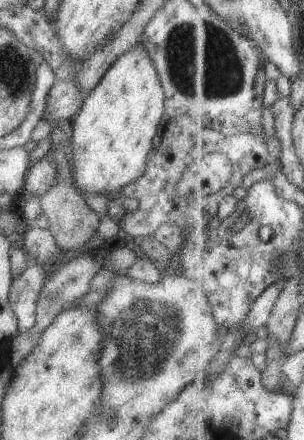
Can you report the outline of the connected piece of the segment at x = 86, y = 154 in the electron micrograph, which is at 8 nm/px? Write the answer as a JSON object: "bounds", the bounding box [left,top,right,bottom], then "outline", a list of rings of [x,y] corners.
{"bounds":[68,43,164,195],"outline":[[[142,43],[119,54],[68,123],[75,187],[109,195],[142,175],[164,117],[164,93]]]}

